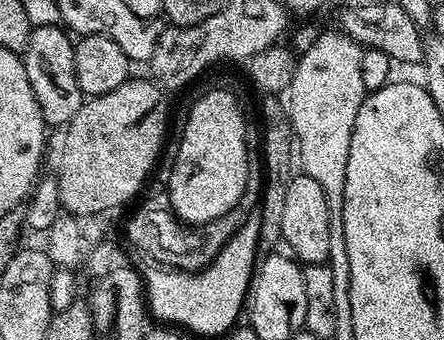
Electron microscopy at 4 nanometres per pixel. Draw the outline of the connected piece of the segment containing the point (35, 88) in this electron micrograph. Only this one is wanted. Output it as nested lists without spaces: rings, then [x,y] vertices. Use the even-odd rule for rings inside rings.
[[[44,25],[31,30],[28,45],[22,55],[22,63],[28,73],[28,85],[32,85],[32,93],[36,93],[40,113],[50,129],[65,128],[72,117],[76,117],[84,102],[83,93],[76,81],[74,45],[75,40],[61,26]]]

